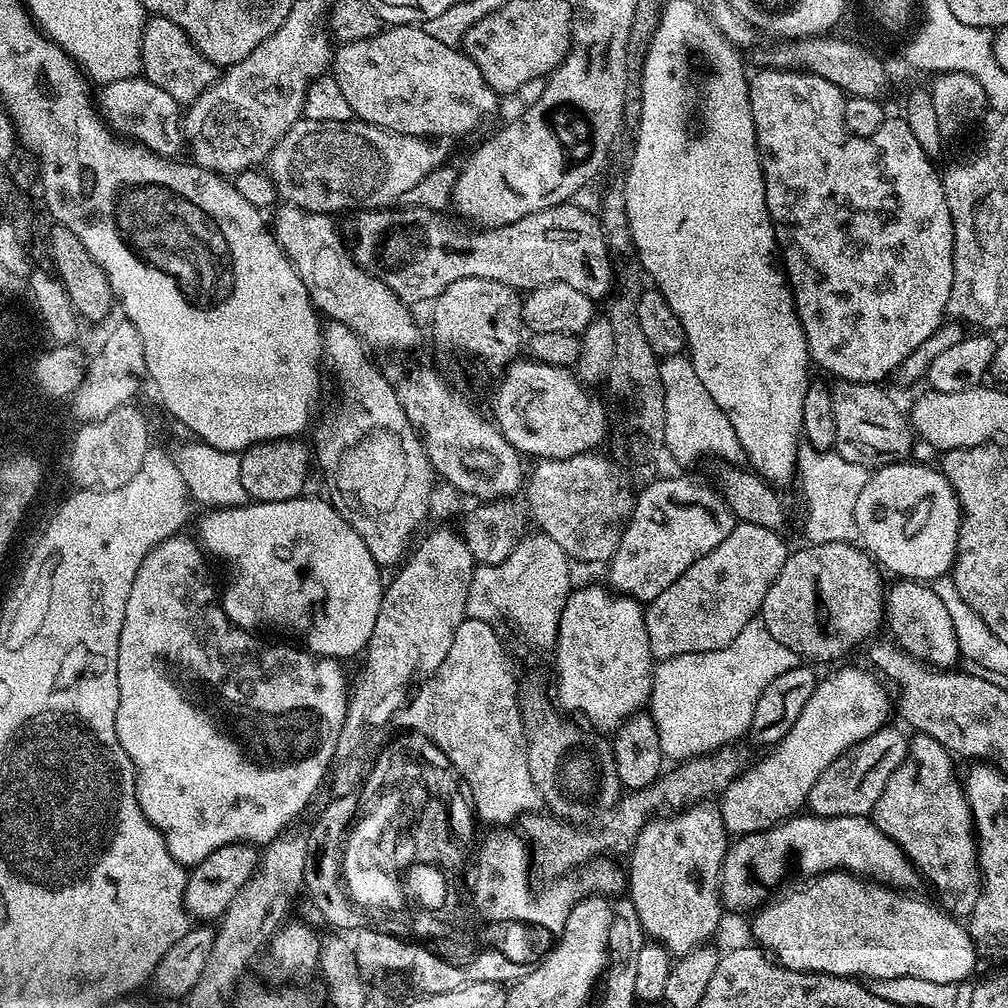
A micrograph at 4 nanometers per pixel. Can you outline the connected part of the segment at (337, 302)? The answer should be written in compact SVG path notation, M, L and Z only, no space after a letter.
M287 202L281 203L275 212L276 221L273 219L270 227L298 270L317 313L323 314L328 320L342 322L373 349L397 348L400 352L408 352L419 342L420 328L408 309L411 307L400 300L398 294L386 286L386 282L371 276L353 258L341 229L340 232L336 229L332 221L335 219L329 213L308 212L297 204Z

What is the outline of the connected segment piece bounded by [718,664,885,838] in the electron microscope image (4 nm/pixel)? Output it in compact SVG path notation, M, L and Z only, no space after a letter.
M848 664L845 668L836 668L828 677L817 683L814 694L810 694L810 702L802 706L802 714L794 721L794 726L785 734L780 743L771 749L769 756L764 756L752 769L741 771L736 779L731 780L719 793L718 803L720 813L724 819L726 830L736 838L747 836L750 832L758 832L767 828L773 822L779 822L793 814L799 813L805 807L810 786L818 782L818 778L848 748L854 747L858 742L870 738L880 727L881 721L876 721L876 708L884 704L883 683L876 684L878 676L871 667L855 668Z

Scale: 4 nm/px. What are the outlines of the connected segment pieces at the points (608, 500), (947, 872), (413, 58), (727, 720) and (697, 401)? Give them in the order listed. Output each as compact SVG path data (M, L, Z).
M595 451L583 452L577 456L571 456L570 458L558 458L557 460L541 460L535 466L536 469L531 469L530 475L526 480L526 487L523 489L522 497L528 503L528 516L533 520L535 527L539 531L544 532L546 535L549 535L550 538L554 538L555 542L558 542L558 545L562 546L562 549L565 550L566 554L571 557L573 561L578 562L578 560L604 560L604 562L611 561L612 555L616 552L616 547L618 542L622 538L624 533L624 527L628 525L628 520L632 516L632 507L636 504L636 496L634 495L634 488L628 485L628 476L619 468L616 464L611 464L604 456L596 456Z
M923 734L913 735L908 757L890 774L890 782L886 782L882 798L878 798L874 819L912 859L927 883L929 880L936 887L943 911L967 918L980 897L982 877L972 810L958 772L956 776L955 762L953 753L942 742Z
M393 24L370 38L343 41L333 51L331 79L338 82L353 117L398 134L425 138L468 136L496 108L498 93L482 78L482 70L459 47L452 47L426 34L423 26Z
M760 622L745 626L738 638L734 638L724 648L682 654L659 661L652 670L650 711L658 726L658 742L662 746L662 754L669 761L683 762L736 742L743 732L745 735L751 729L754 706L758 698L762 698L762 690L766 690L766 686L770 686L778 674L786 674L786 670L799 668L801 664L801 653L782 646L782 642L778 642L778 638L774 638L774 634L770 634L770 630Z
M687 355L663 357L660 360L660 373L664 391L664 447L667 455L672 455L680 464L694 463L700 452L713 452L716 456L725 456L728 462L743 461L744 450L738 442L738 434L734 434L734 426L730 426L730 418L720 409L718 402L710 398L710 390L706 390L698 374L694 374L694 366Z

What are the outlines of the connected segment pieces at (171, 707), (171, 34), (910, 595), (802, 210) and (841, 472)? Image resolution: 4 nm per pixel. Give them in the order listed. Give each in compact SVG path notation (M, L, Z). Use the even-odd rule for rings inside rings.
M171 534L148 551L142 558L142 566L138 566L138 574L134 574L130 598L126 598L126 614L122 618L122 634L118 638L116 733L136 768L136 796L140 799L140 809L164 833L164 840L174 858L192 866L214 849L227 844L250 841L258 846L267 845L291 825L288 823L311 802L324 775L327 777L333 767L338 736L347 718L350 691L339 659L322 656L303 647L295 648L292 644L275 644L272 640L256 636L260 634L255 631L233 624L224 613L221 593L218 588L216 592L216 584L208 573L205 549L199 543L196 545L190 537L180 535Z
M153 15L144 21L142 75L145 80L154 82L154 86L162 86L162 90L166 90L166 94L181 106L187 106L215 82L218 68L193 46L188 35L170 22L170 18Z
M900 578L894 582L896 583L891 583L885 591L885 619L887 627L890 626L896 633L897 643L913 656L922 658L928 653L931 663L946 668L953 667L953 663L959 661L961 653L954 634L954 624L942 598L939 598L931 585L923 581Z
M760 68L751 73L748 81L748 97L750 98L750 110L754 118L754 130L756 131L756 149L760 152L760 165L762 166L762 174L764 175L764 185L766 186L766 206L773 224L776 225L776 243L778 245L779 255L782 257L782 267L788 277L788 287L792 289L792 301L796 303L796 313L800 319L800 325L804 331L804 337L808 343L808 354L813 365L816 364L820 368L825 368L836 380L849 380L850 382L862 382L863 384L875 384L884 382L888 374L894 372L904 359L922 342L926 342L927 338L935 334L940 328L942 321L945 319L944 311L947 313L950 308L952 298L952 287L954 286L954 226L950 218L950 206L946 206L946 194L944 193L944 182L941 173L936 172L933 157L926 154L926 150L922 150L922 146L918 146L918 142L914 139L914 134L910 131L910 126L906 126L903 118L885 119L882 129L882 137L884 136L884 152L880 152L877 142L871 136L856 136L846 126L846 118L844 117L845 93L841 92L838 86L834 86L834 82L830 82L821 76L815 76L813 72L782 72L778 68Z
M801 443L796 459L796 476L800 480L800 492L804 495L804 504L808 507L808 532L816 542L844 539L851 541L857 535L854 504L858 502L858 494L862 494L862 486L866 486L870 472L865 465L846 462L835 450L820 451L812 444Z

